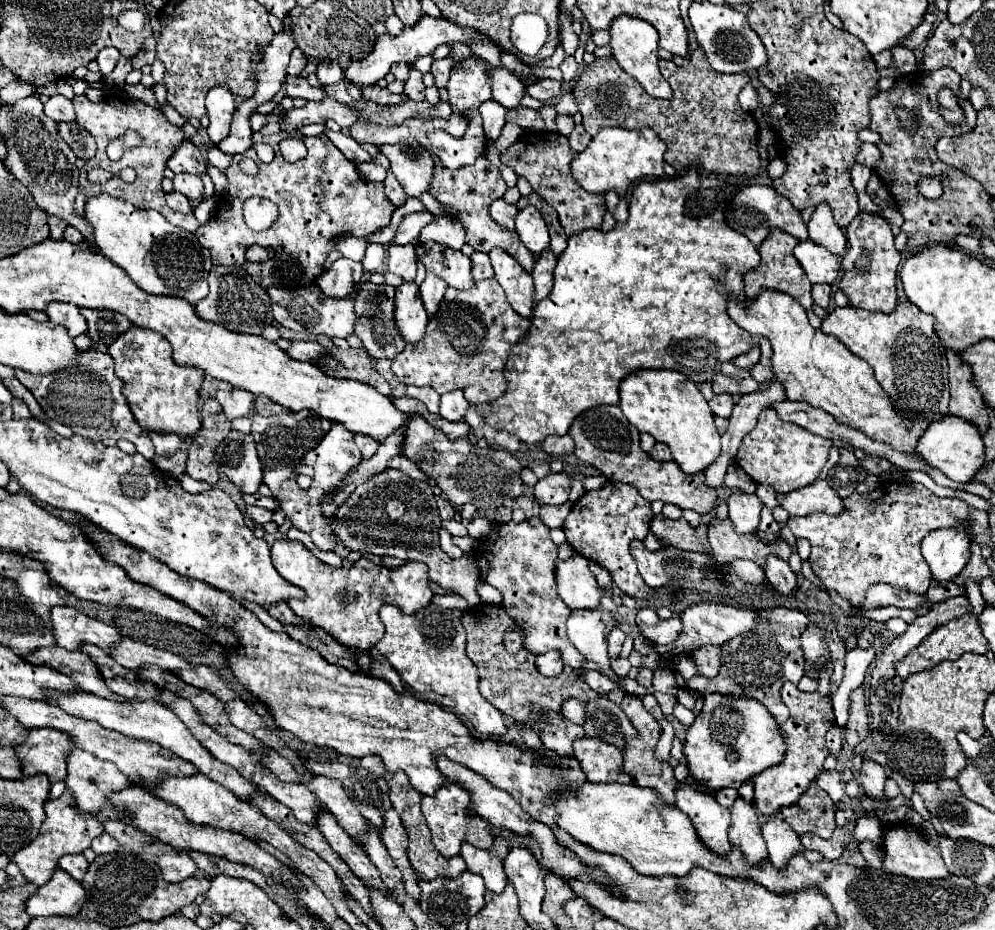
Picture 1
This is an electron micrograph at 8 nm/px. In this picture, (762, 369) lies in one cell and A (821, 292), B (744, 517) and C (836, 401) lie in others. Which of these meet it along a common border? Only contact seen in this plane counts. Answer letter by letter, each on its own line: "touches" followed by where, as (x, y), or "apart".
A: apart
B: apart
C: touches (771, 355)

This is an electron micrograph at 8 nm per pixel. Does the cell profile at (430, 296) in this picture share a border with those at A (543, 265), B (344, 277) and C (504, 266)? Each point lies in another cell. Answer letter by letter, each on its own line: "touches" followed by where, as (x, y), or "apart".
A: apart
B: apart
C: apart

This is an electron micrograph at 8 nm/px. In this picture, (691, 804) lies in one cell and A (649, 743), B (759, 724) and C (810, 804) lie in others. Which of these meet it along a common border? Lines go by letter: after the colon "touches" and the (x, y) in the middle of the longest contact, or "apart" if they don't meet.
A: touches (674, 794)
B: touches (695, 782)
C: apart

